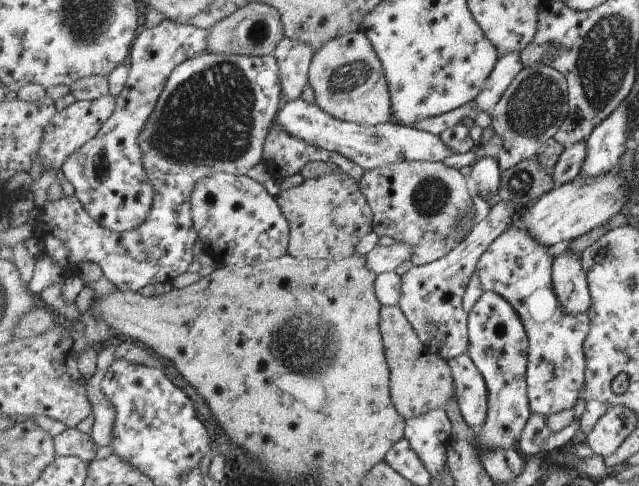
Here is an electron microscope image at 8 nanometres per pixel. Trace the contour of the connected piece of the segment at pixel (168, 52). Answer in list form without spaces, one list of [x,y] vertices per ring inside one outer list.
[[[164,18],[160,24],[154,27],[146,27],[134,42],[129,62],[128,81],[124,91],[117,97],[117,106],[112,117],[103,125],[92,141],[82,145],[64,163],[61,171],[65,173],[65,177],[73,184],[75,188],[74,195],[78,196],[78,199],[85,205],[90,217],[96,219],[102,227],[124,233],[124,231],[136,229],[138,225],[142,225],[146,221],[146,217],[148,217],[148,213],[152,209],[156,191],[154,191],[150,175],[148,175],[148,171],[144,167],[144,153],[142,153],[142,147],[140,147],[140,135],[146,129],[148,119],[156,109],[158,97],[161,97],[168,77],[181,63],[207,53],[208,37],[210,37],[210,30],[184,25],[184,23],[178,23],[178,21],[167,18]]]

